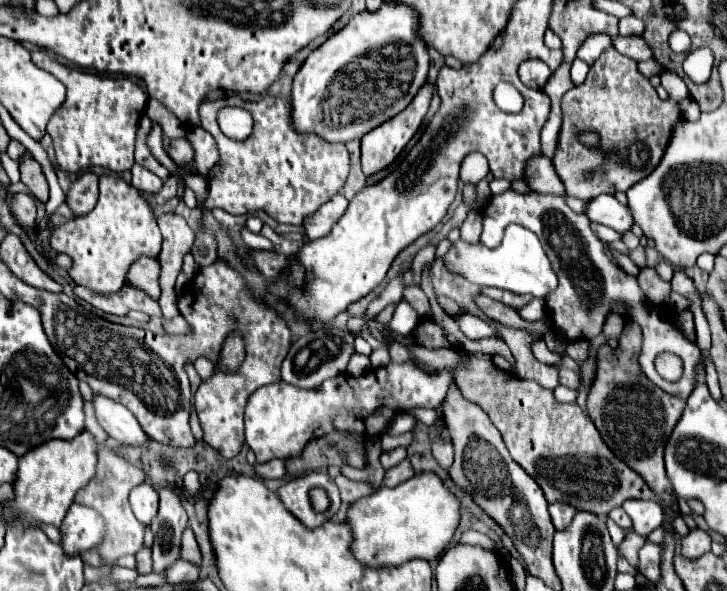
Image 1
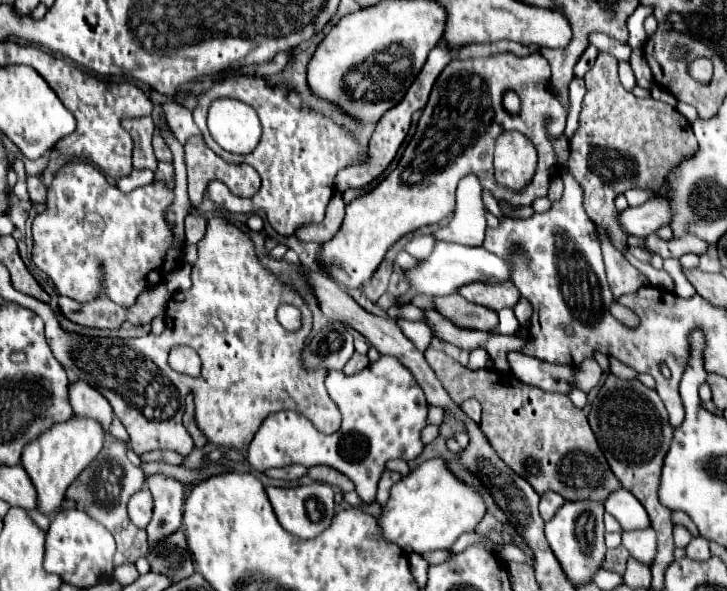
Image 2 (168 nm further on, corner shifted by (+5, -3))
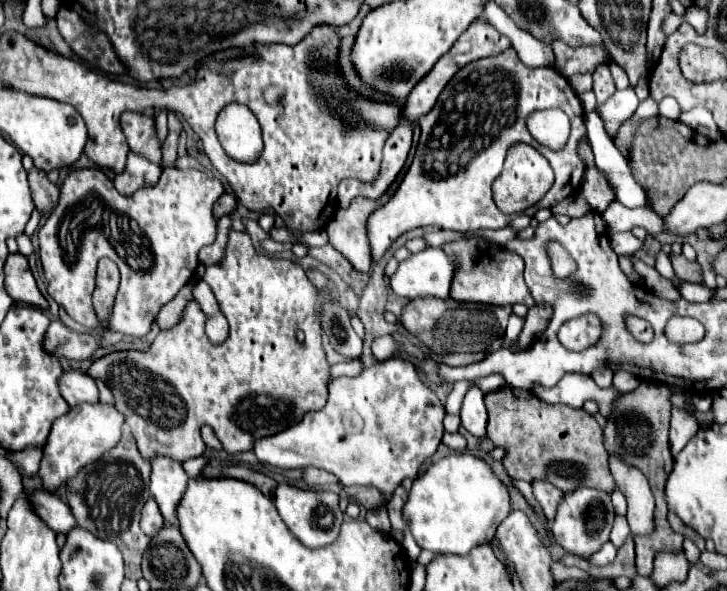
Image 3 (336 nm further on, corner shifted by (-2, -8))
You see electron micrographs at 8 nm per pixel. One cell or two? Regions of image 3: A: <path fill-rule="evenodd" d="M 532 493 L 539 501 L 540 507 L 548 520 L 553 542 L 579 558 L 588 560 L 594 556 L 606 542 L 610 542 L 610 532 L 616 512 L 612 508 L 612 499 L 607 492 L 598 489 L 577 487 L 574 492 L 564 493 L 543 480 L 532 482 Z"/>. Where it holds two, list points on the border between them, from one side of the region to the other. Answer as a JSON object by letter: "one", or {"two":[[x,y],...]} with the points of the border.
{"A":{"two":[[564,493],[556,508],[554,519],[549,524]]}}

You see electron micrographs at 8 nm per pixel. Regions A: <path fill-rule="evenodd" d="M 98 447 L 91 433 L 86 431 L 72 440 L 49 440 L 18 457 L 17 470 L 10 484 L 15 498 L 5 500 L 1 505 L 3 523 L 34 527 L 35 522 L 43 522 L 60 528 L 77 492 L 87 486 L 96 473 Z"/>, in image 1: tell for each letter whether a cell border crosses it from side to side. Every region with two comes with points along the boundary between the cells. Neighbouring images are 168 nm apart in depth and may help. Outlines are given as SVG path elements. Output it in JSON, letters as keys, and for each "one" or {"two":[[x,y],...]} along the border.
{"A":"one"}

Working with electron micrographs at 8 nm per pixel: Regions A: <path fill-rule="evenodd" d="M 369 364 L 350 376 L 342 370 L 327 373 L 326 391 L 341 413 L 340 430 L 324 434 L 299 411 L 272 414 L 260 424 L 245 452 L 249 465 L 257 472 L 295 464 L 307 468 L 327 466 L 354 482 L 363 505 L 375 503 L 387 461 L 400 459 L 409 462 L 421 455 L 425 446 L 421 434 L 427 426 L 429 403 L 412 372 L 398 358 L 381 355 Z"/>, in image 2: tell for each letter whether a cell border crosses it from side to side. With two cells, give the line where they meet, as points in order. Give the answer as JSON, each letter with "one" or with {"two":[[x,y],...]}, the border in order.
{"A":"one"}

